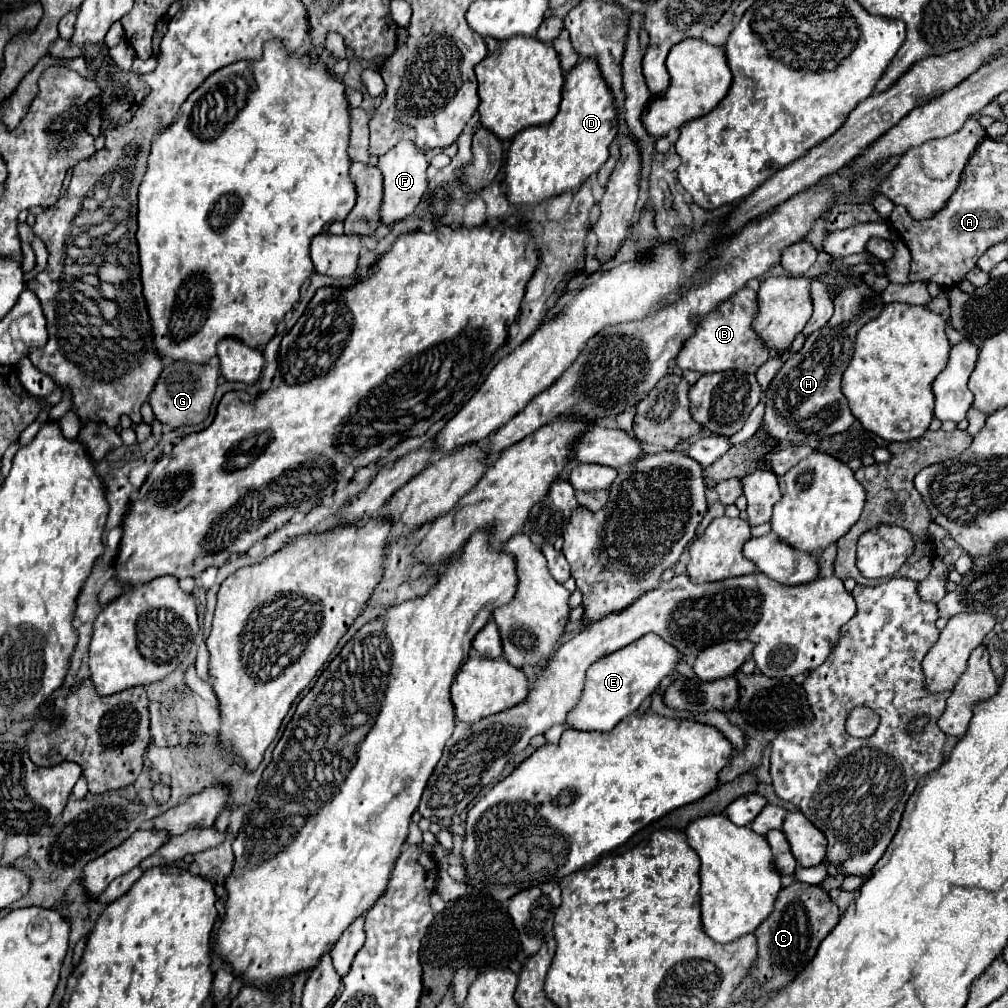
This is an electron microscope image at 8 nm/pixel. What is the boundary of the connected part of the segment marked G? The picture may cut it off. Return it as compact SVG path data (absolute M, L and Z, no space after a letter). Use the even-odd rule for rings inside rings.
M168 362L166 368L160 374L160 380L150 394L150 406L156 414L156 418L170 426L172 430L180 426L200 424L208 418L212 398L216 394L216 378L218 378L218 364L188 364L188 362Z

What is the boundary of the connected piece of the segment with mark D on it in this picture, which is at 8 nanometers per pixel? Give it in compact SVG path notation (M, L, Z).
M582 58L566 74L562 104L556 118L546 126L524 128L512 138L506 160L506 190L514 204L540 202L580 186L608 160L608 146L618 132L614 94L600 74L596 58Z

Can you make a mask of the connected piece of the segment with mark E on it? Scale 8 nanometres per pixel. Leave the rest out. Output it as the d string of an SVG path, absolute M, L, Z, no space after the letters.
M646 634L640 640L632 642L630 646L624 646L622 650L606 658L600 658L586 672L582 694L576 706L566 716L564 724L568 728L586 732L612 730L622 718L634 714L642 704L642 700L648 698L658 688L658 684L674 672L678 660L682 660L682 654L656 634Z

